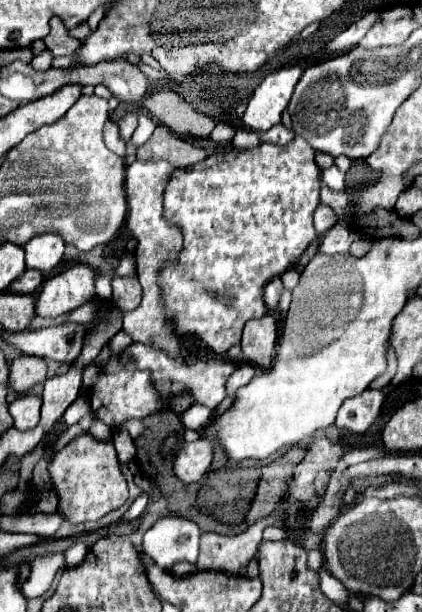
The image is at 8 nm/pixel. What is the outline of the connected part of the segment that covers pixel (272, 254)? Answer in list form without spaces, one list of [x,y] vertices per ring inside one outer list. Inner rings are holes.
[[[296,136],[290,144],[286,146],[278,146],[278,144],[260,144],[258,148],[254,150],[234,150],[234,148],[228,148],[220,154],[212,154],[208,156],[206,160],[202,160],[200,164],[192,166],[192,168],[182,168],[178,170],[176,176],[170,178],[168,182],[168,190],[164,194],[164,216],[166,220],[172,220],[176,224],[180,224],[182,232],[184,232],[184,250],[180,252],[180,258],[176,264],[168,264],[162,274],[160,274],[160,284],[162,284],[162,298],[166,302],[166,310],[168,314],[174,318],[174,324],[176,324],[176,332],[180,336],[184,334],[196,334],[198,338],[202,338],[206,344],[210,344],[210,348],[216,352],[216,354],[226,354],[234,344],[240,342],[240,336],[242,336],[242,328],[248,320],[252,318],[260,318],[268,312],[266,304],[264,304],[264,286],[274,278],[274,276],[280,276],[284,270],[288,270],[296,260],[298,256],[302,256],[302,252],[308,248],[308,244],[314,240],[314,226],[312,226],[312,214],[316,210],[316,206],[320,204],[320,170],[314,162],[314,150],[312,146],[308,146],[308,142],[304,142],[304,138]],[[212,294],[224,294],[224,296],[230,296],[234,300],[234,304],[222,304],[220,300],[216,300]]]

